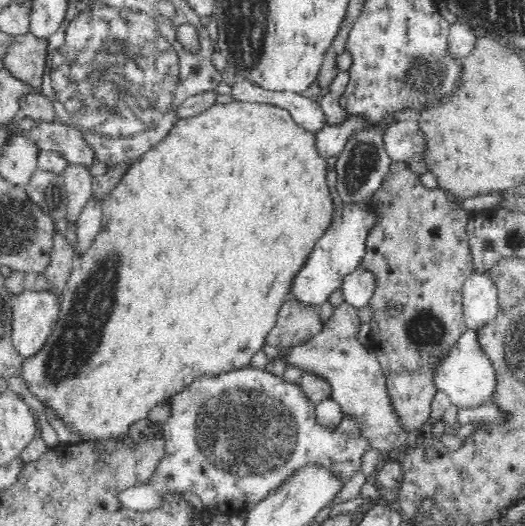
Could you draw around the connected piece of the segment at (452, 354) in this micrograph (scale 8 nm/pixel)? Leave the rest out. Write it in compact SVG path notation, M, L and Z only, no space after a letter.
M468 329L458 338L449 353L435 366L432 382L438 391L445 392L452 404L460 409L474 409L490 401L495 388L495 371L477 342L476 331Z

